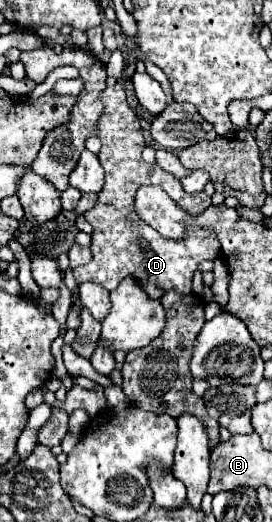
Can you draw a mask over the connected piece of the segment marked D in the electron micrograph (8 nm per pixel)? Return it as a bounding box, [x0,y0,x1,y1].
[73,83,219,299]

